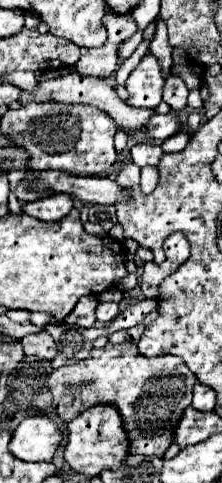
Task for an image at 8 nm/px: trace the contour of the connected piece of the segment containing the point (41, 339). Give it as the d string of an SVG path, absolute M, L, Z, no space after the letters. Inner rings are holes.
M38 332L38 334L24 336L20 340L20 344L24 346L26 356L36 358L36 360L52 360L58 352L56 342L52 340L52 336L48 332Z

